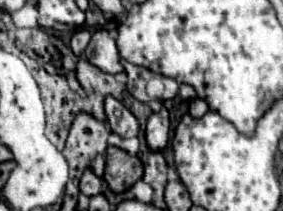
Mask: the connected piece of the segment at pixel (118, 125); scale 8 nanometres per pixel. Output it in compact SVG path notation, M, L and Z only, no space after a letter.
M114 97L106 99L106 117L108 117L112 133L120 137L136 137L140 133L138 119Z

